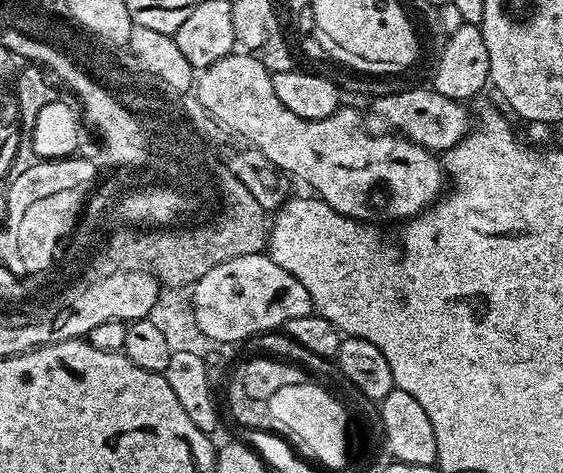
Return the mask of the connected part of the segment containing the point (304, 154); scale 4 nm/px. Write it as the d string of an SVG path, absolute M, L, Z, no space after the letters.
M253 54L237 55L227 55L208 65L204 69L206 72L202 76L200 73L196 81L195 95L221 125L261 150L282 173L294 172L303 183L310 184L317 191L314 193L336 212L358 222L404 222L420 216L426 208L437 203L446 187L447 173L442 161L428 148L389 130L368 132L364 118L348 106L338 108L335 114L322 120L299 118L299 114L291 114L291 110L279 102L272 75L262 66L260 59Z

